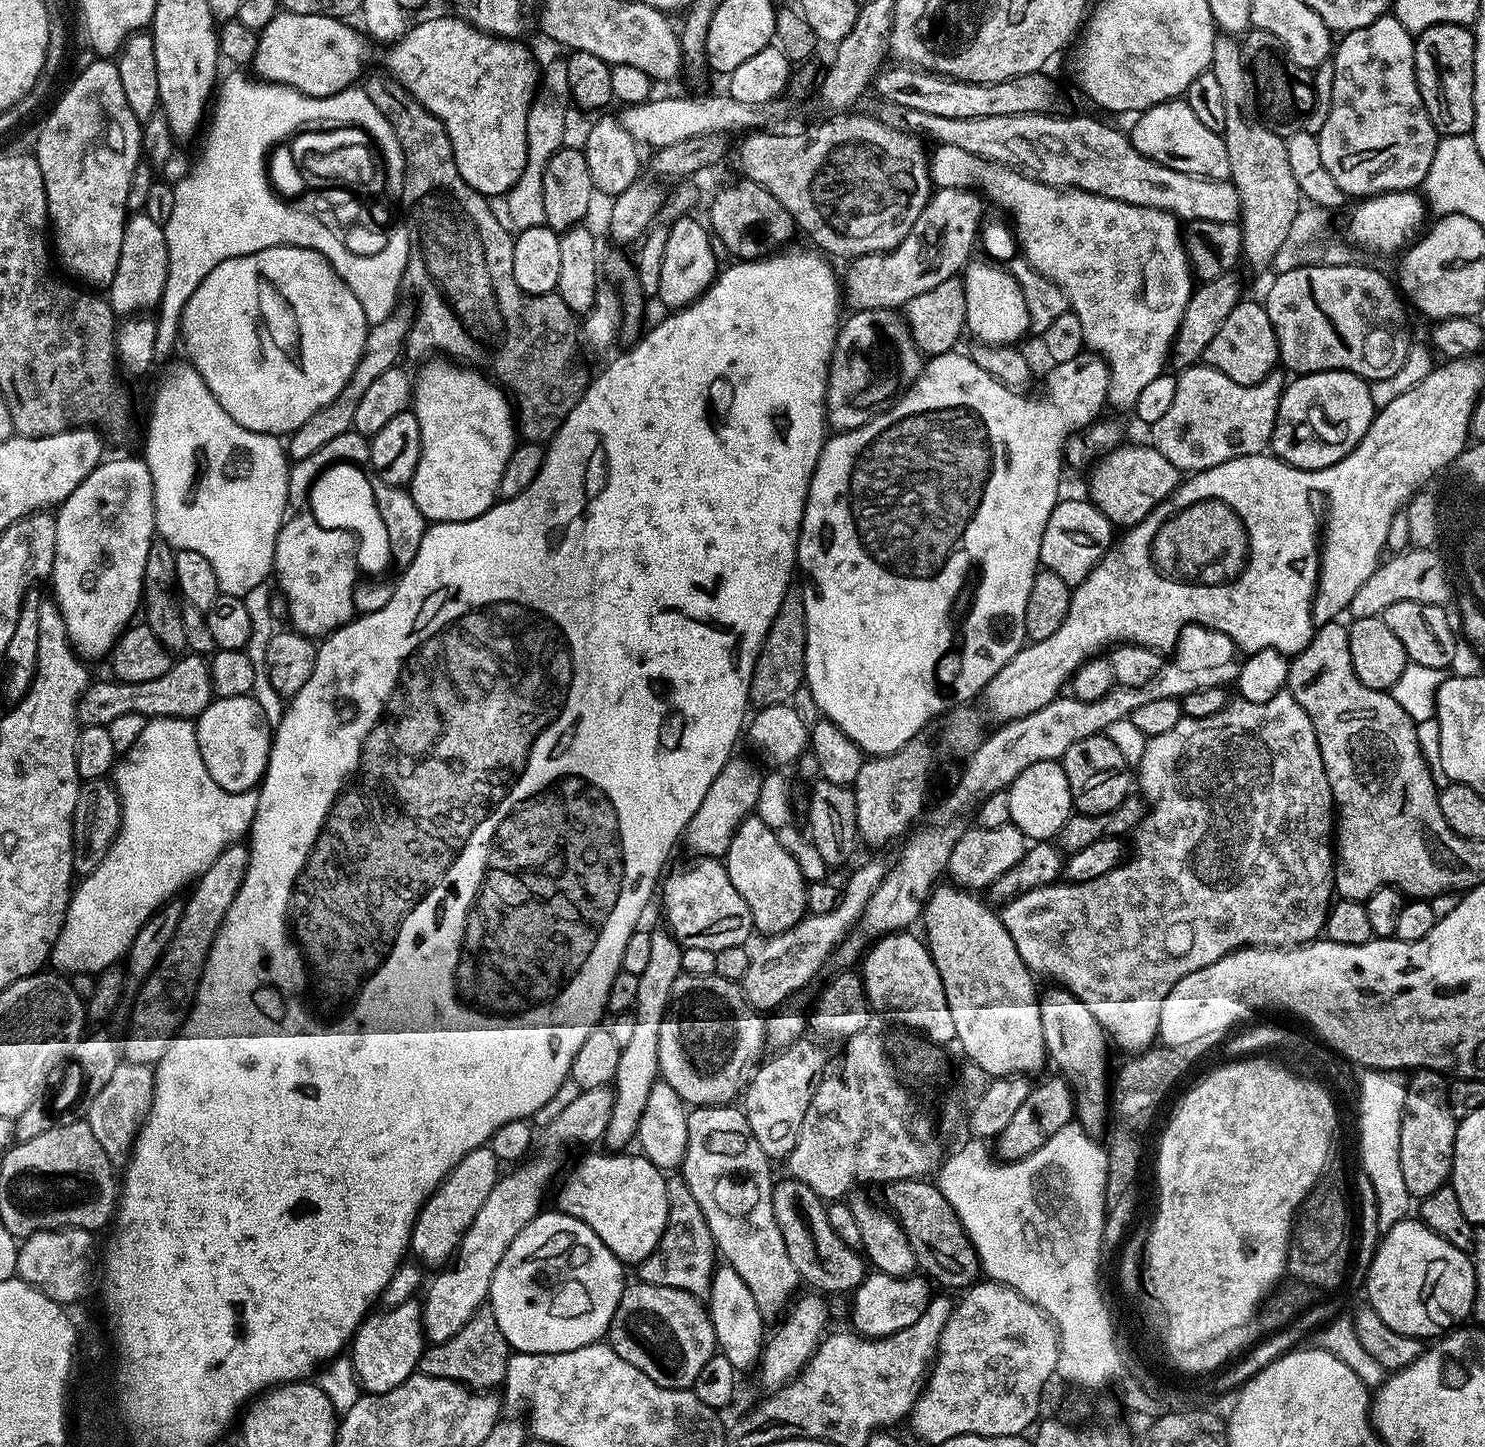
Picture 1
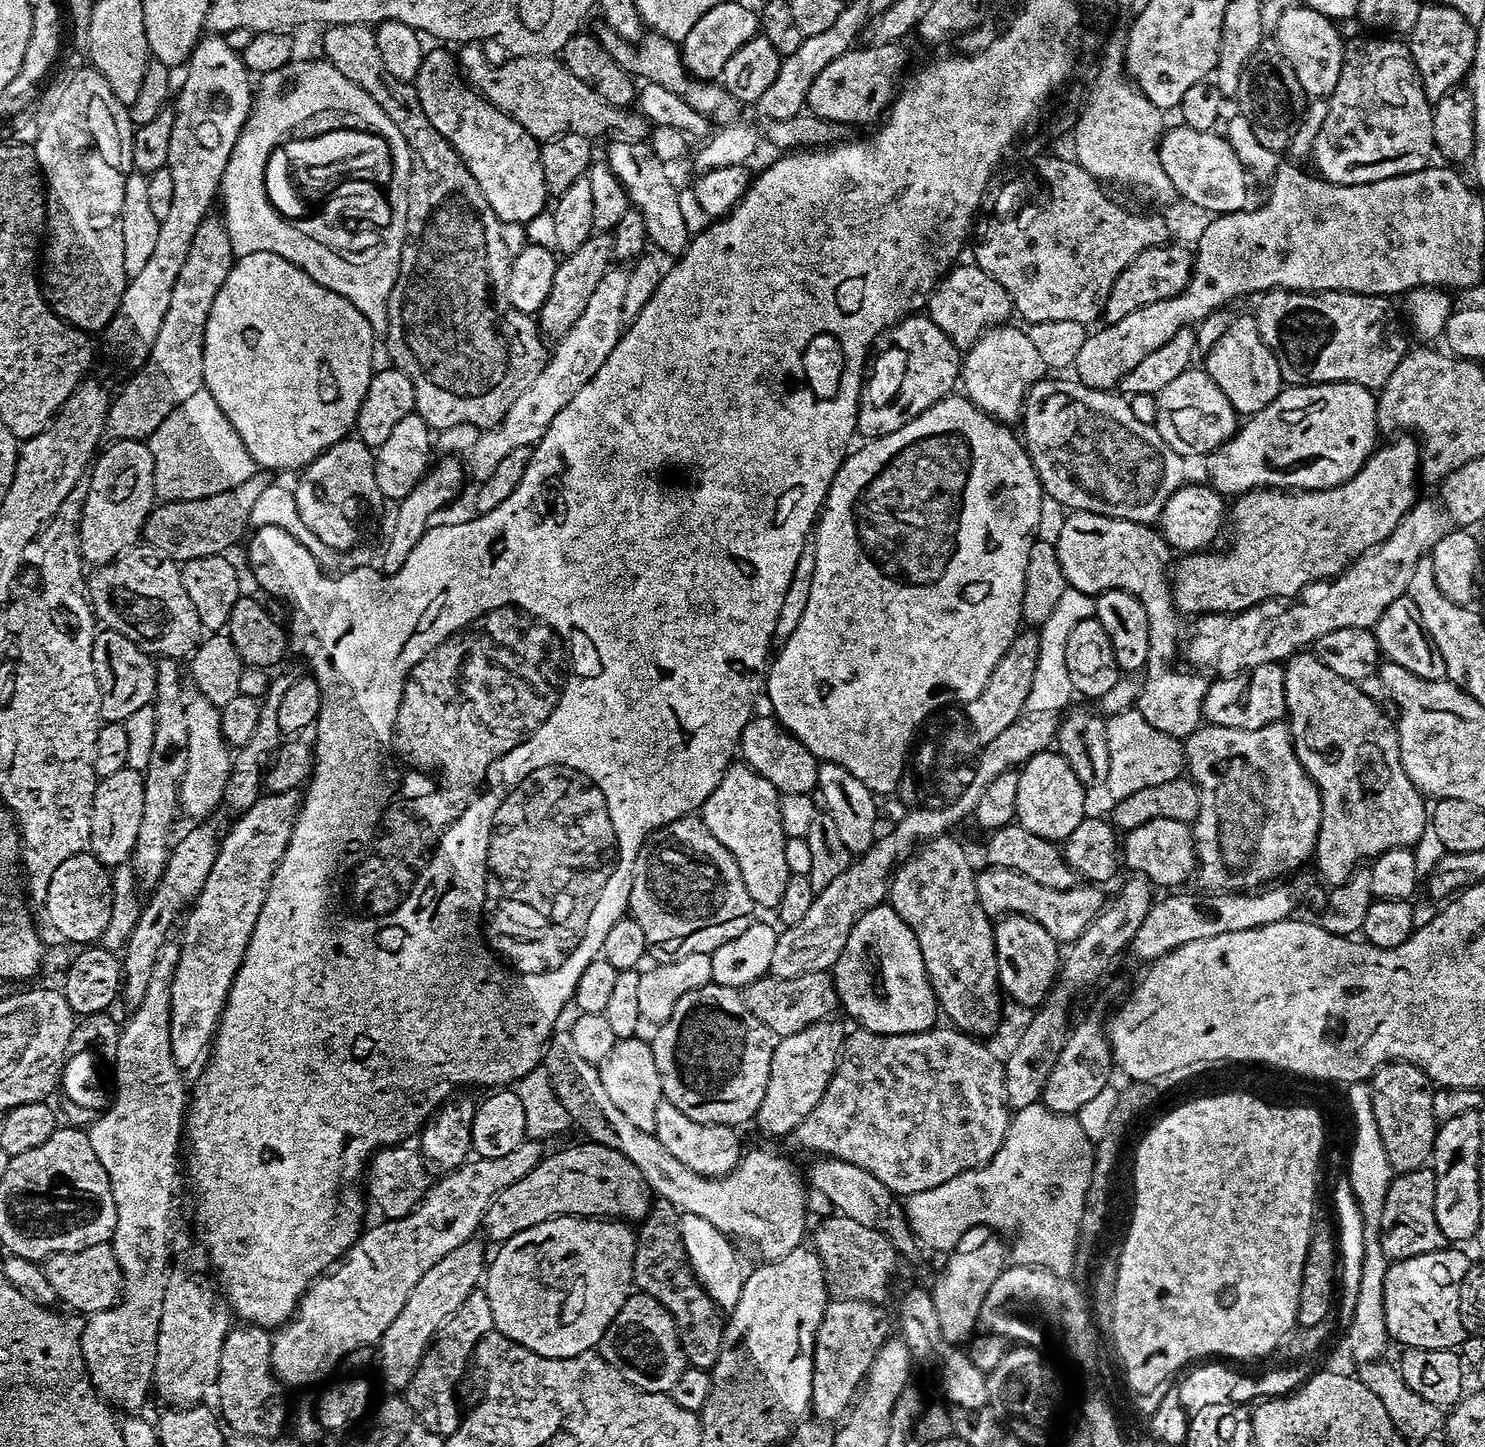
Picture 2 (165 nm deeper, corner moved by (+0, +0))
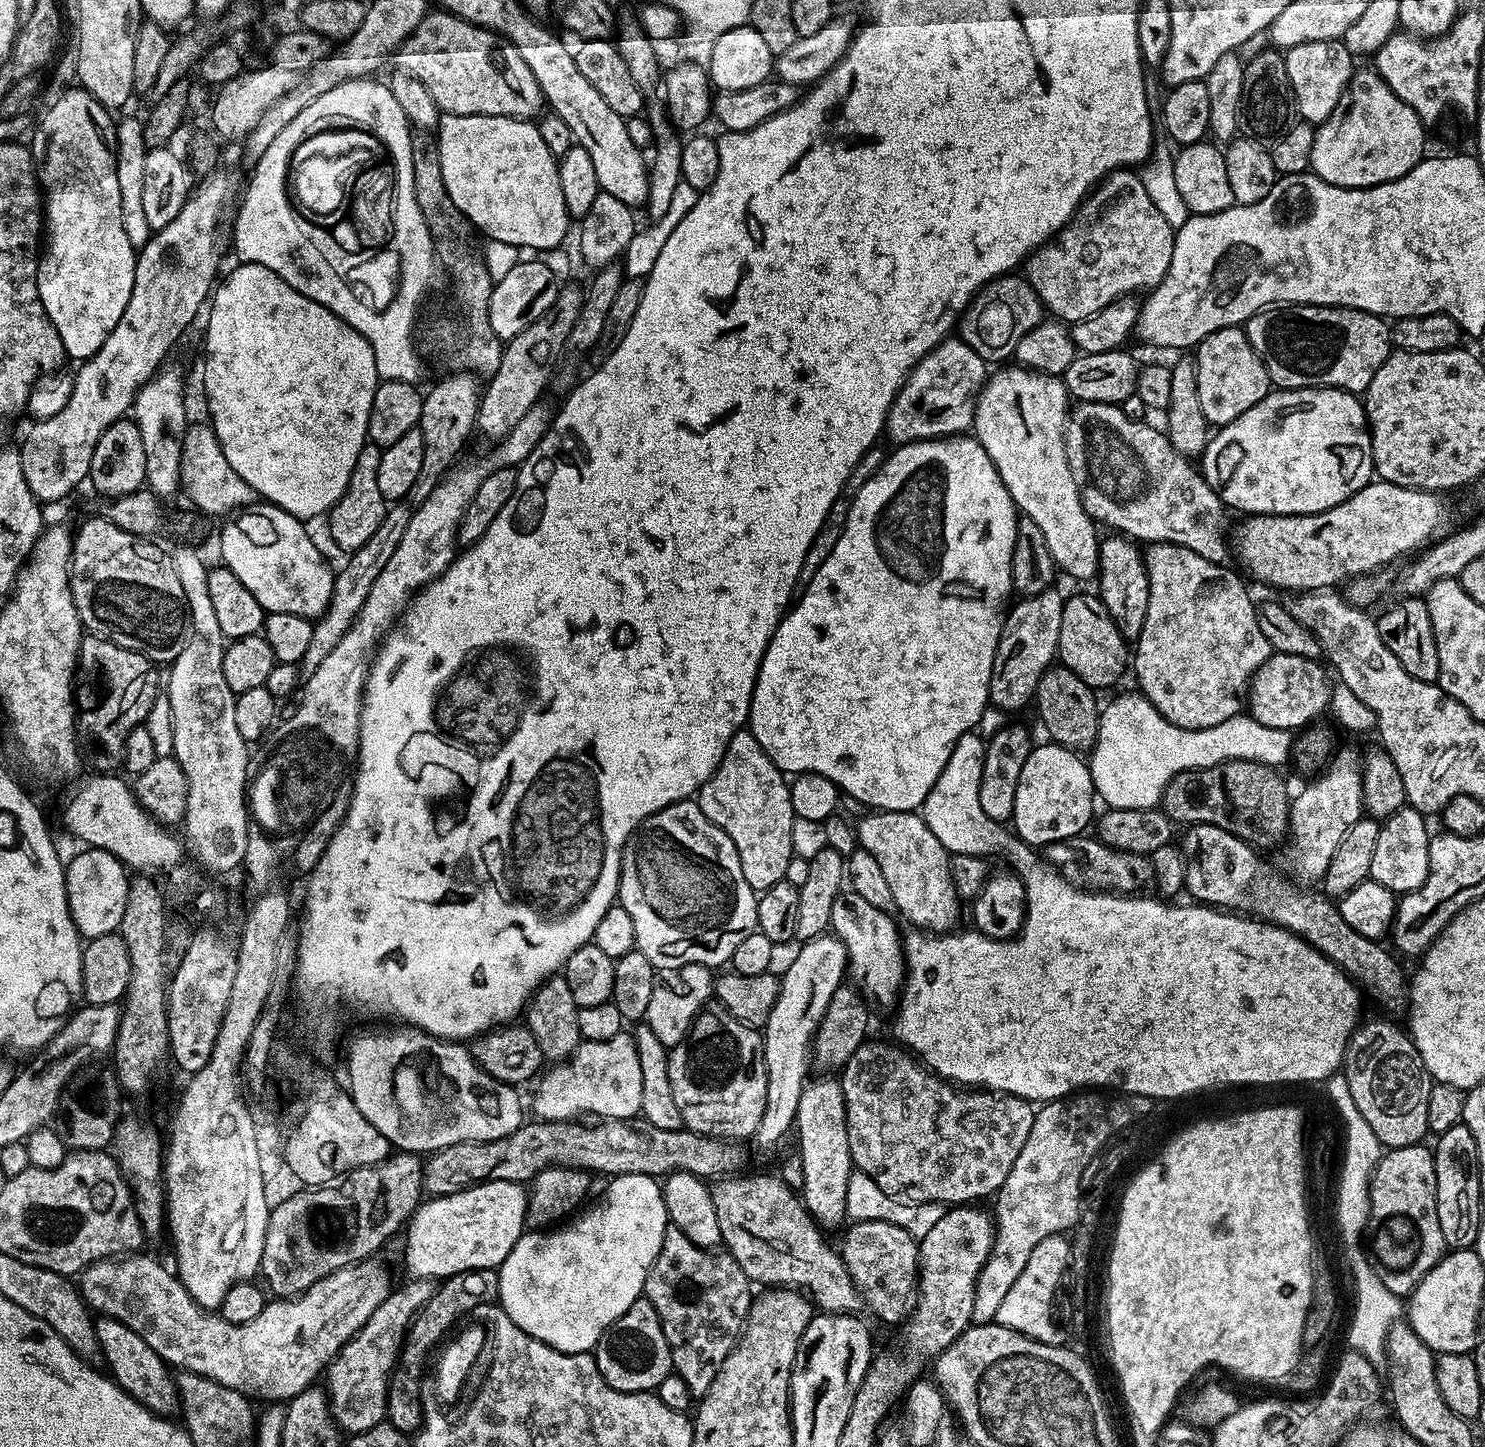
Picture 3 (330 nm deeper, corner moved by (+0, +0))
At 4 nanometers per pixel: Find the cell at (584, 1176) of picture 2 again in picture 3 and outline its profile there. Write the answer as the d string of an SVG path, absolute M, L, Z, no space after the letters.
M486 1182L449 1196L425 1199L412 1213L403 1233L404 1264L409 1272L407 1275L421 1280L432 1280L436 1276L447 1278L475 1268L499 1269L510 1250L514 1250L518 1238L524 1235L527 1219L528 1188L514 1182Z

